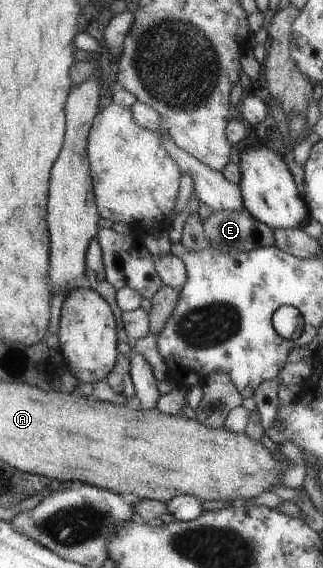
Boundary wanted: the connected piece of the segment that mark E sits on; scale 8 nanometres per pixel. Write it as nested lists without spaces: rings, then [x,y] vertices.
[[[246,209],[212,211],[202,220],[208,247],[218,252],[237,253],[272,246],[272,229],[258,222]]]

